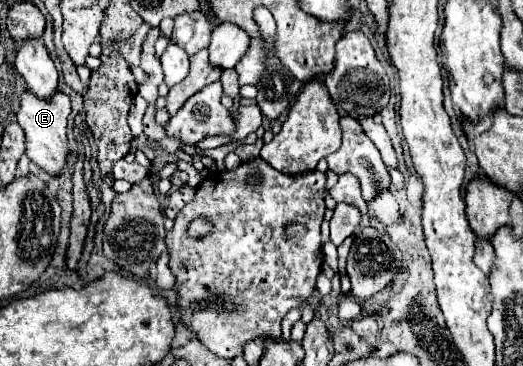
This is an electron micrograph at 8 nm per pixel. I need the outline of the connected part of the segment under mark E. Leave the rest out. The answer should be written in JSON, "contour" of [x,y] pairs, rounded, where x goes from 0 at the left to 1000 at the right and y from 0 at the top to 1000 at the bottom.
{"contour":[[[42,251],[38,301],[31,333],[50,366],[50,426],[84,459],[92,475],[115,475],[130,432],[130,383],[126,383],[126,328],[134,311],[134,268],[122,251],[103,251],[96,268],[73,268],[61,251]]]}

